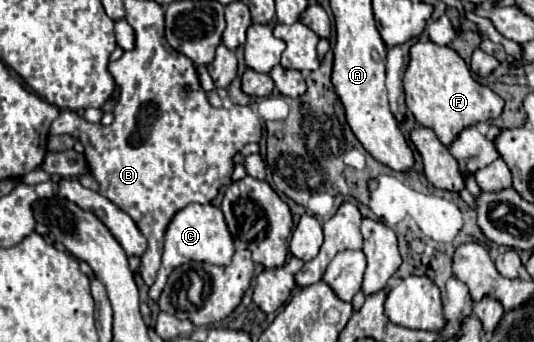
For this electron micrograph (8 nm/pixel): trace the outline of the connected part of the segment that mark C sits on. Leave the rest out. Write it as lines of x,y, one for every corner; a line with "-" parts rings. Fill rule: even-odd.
189,204
183,210
179,210
165,232
165,252
163,252
163,262
159,268
159,276
155,280
155,284
149,288
149,298
151,300
159,300
161,290
169,278
169,274
185,262
207,262
207,264
217,264
217,266
227,266
231,264
231,256
233,256
235,248
233,248
233,238
227,230
223,212
213,206
201,206
201,204

